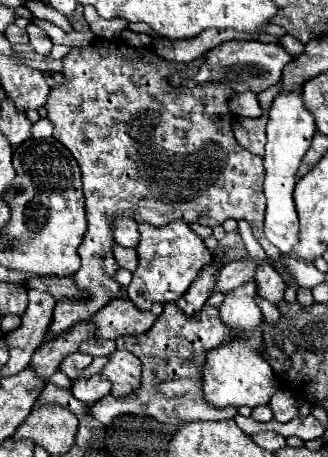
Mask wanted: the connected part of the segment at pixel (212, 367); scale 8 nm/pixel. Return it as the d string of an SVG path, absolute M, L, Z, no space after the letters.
M256 280L238 286L236 290L228 292L224 302L218 306L220 320L232 330L232 338L204 354L204 362L200 368L200 382L204 400L214 408L240 408L240 406L260 406L268 404L272 394L278 390L278 380L274 370L262 356L262 324L264 316L260 306L256 304Z

